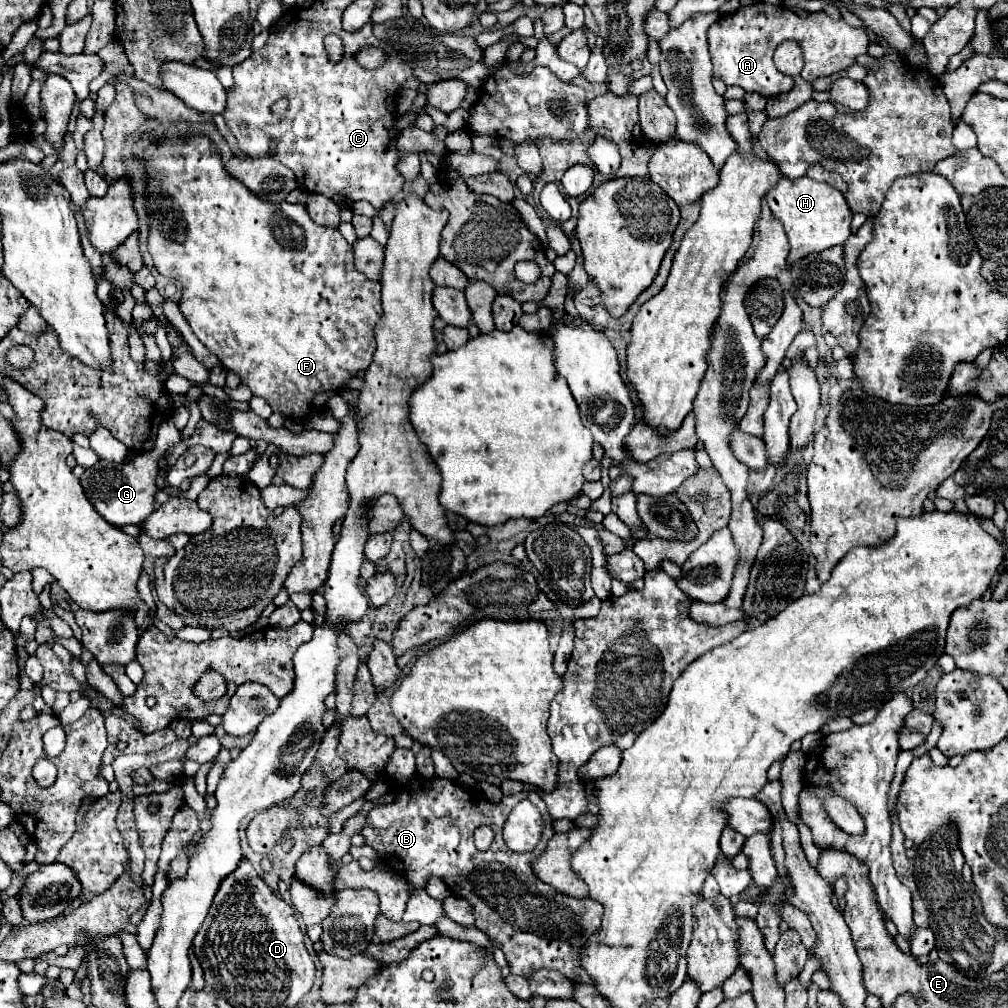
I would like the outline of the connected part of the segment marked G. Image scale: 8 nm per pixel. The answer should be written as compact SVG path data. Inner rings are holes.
M172 417L163 422L158 428L155 448L152 452L136 454L130 464L116 464L108 460L98 460L92 468L82 476L82 486L90 496L96 512L104 516L114 526L124 524L140 524L150 512L156 510L156 476L158 476L158 460L166 450L181 440L181 432L175 427Z

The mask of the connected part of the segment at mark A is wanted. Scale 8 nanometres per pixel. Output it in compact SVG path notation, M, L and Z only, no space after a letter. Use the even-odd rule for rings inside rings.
M756 2L748 8L740 8L732 14L724 14L716 24L710 26L710 56L714 64L714 78L720 78L726 86L740 86L746 92L758 92L766 98L784 94L792 90L794 80L782 72L772 62L772 54L784 40L796 40L804 50L804 70L802 78L814 82L820 76L840 72L854 64L856 56L866 54L868 36L864 28L850 26L844 18L832 20L824 12L810 14L808 18L798 18L794 12Z

